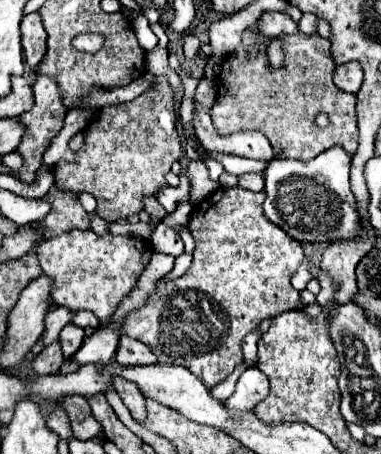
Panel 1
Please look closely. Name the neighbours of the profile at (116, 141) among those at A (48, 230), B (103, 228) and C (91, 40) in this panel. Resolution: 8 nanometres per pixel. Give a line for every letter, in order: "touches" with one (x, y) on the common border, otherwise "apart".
A: touches (63, 190)
B: touches (103, 217)
C: apart

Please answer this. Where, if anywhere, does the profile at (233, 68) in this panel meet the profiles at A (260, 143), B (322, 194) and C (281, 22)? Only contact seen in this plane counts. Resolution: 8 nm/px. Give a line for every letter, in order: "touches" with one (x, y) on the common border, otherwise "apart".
A: touches (241, 131)
B: touches (317, 154)
C: touches (262, 35)

